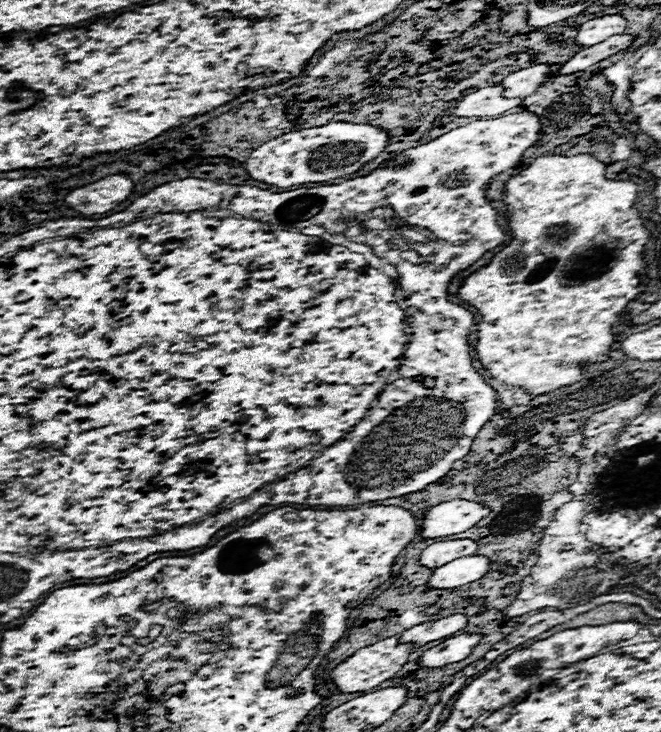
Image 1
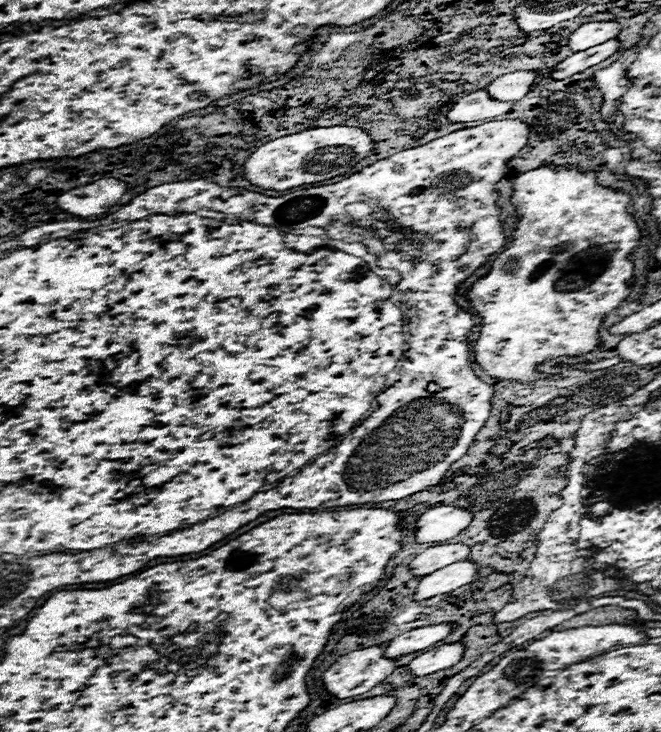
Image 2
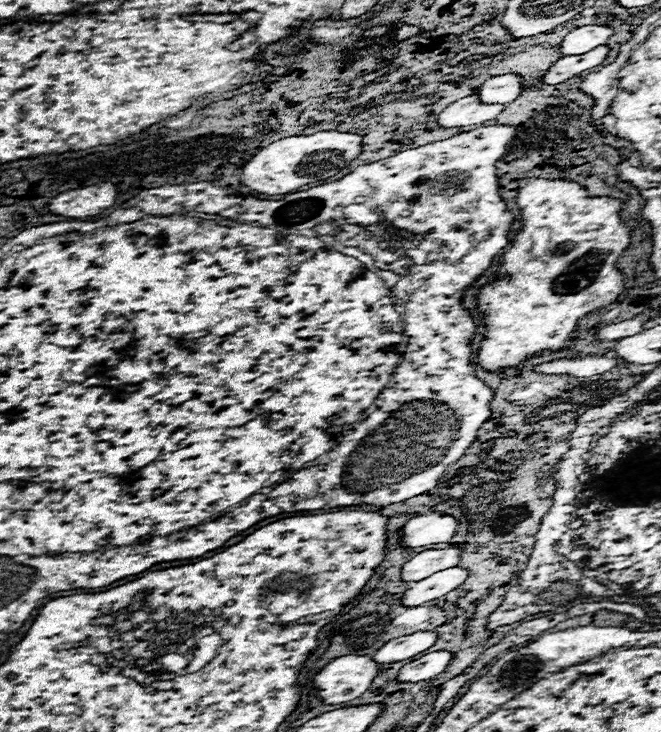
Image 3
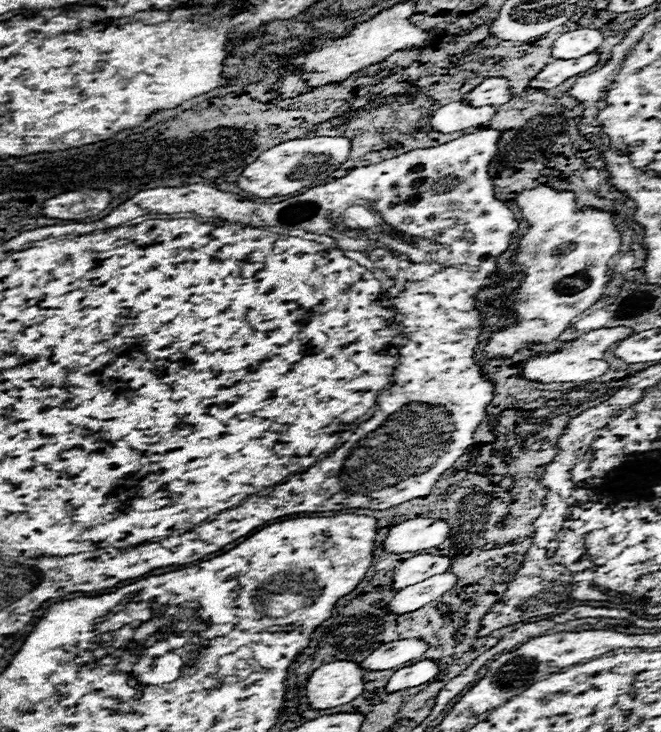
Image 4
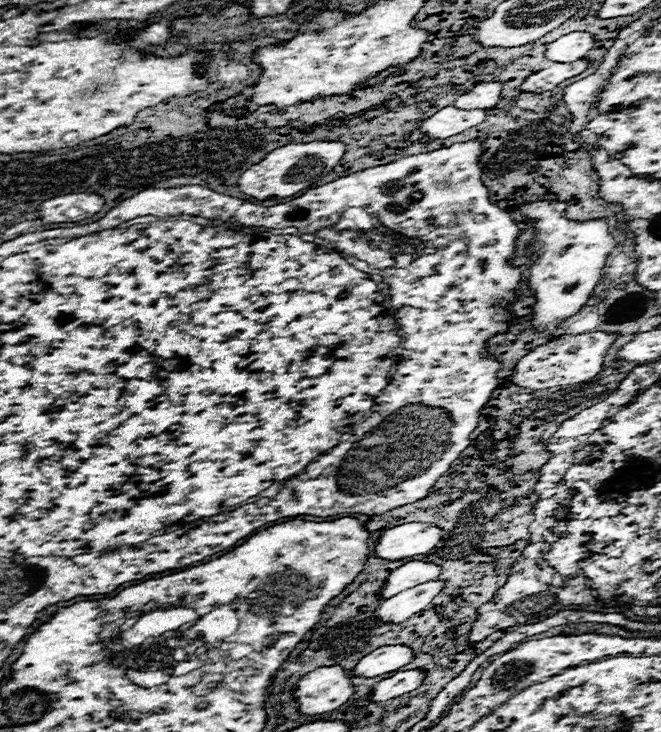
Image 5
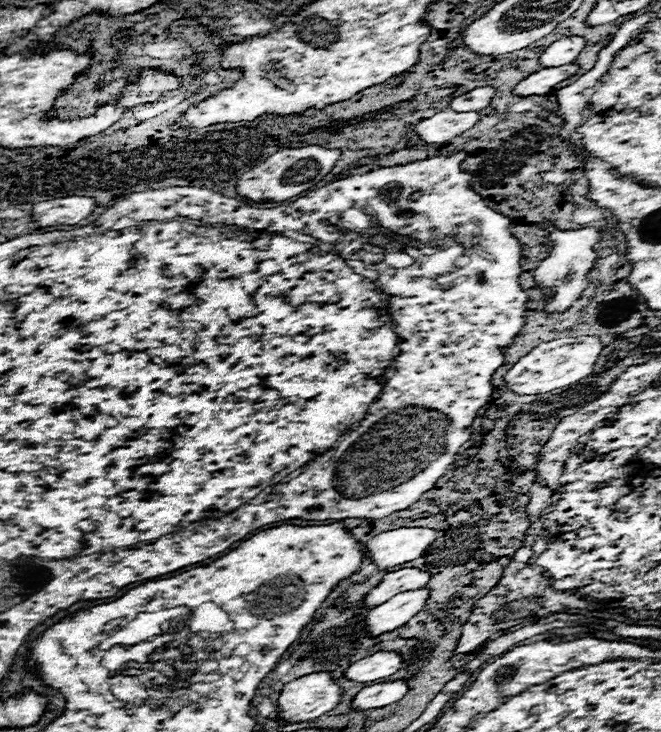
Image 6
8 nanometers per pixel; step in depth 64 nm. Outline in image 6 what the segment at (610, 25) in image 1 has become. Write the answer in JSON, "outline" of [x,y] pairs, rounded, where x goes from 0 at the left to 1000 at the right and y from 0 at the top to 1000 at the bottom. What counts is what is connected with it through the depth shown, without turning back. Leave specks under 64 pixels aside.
{"outline":[[[859,49],[859,52],[850,52],[838,60],[832,60],[820,77],[817,77],[817,87],[823,93],[835,93],[835,90],[853,90],[853,87],[862,87],[871,82],[871,77],[880,71],[884,66],[884,52],[877,49]]]}

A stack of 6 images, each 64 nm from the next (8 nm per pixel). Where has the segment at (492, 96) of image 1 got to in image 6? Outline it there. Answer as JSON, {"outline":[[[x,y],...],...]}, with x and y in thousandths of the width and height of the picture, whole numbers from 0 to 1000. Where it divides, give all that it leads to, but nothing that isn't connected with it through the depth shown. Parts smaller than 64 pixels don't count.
{"outline":[[[669,150],[654,161],[644,161],[629,169],[629,183],[644,197],[675,197],[687,186],[696,186],[723,167],[723,153],[684,153]]]}

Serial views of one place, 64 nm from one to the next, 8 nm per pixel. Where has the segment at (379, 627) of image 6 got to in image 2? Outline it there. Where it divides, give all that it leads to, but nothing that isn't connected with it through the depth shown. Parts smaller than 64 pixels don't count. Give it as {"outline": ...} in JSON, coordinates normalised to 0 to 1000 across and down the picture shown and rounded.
{"outline":[[[699,765],[690,770],[681,770],[675,776],[666,776],[648,787],[641,787],[626,809],[626,820],[644,820],[644,817],[657,817],[666,811],[678,811],[708,795],[717,792],[720,787],[720,770]]]}

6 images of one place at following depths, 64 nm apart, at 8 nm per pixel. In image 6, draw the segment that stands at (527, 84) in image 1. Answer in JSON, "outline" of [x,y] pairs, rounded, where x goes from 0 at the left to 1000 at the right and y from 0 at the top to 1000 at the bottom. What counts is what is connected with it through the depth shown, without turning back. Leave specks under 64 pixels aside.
{"outline":[[[729,117],[729,120],[717,120],[687,137],[681,137],[678,148],[684,148],[687,153],[723,153],[729,148],[735,148],[741,142],[741,137],[747,134],[747,120],[744,117]]]}

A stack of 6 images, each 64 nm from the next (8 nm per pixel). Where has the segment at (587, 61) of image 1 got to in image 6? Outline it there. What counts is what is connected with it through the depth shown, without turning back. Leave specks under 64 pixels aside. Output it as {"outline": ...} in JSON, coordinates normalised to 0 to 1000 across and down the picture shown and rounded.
{"outline":[[[853,87],[853,90],[844,90],[844,93],[820,93],[817,98],[802,101],[790,112],[784,112],[775,126],[781,131],[790,131],[790,134],[820,131],[820,128],[832,126],[844,112],[868,104],[871,98],[874,98],[871,87]]]}

